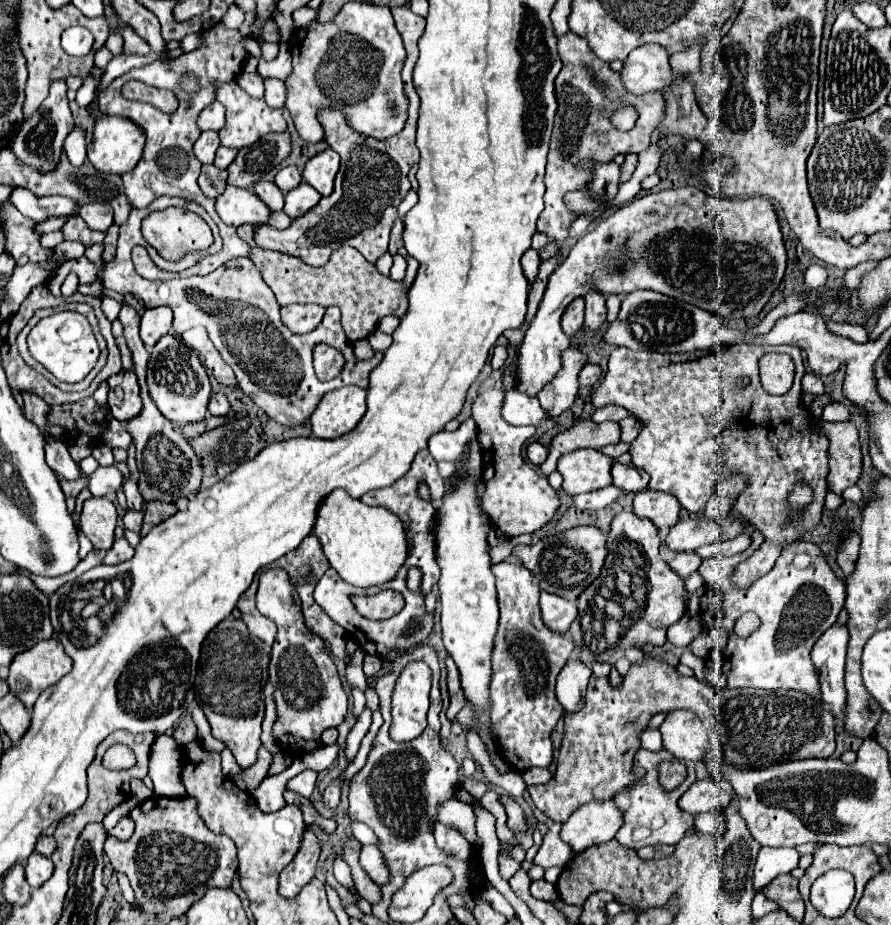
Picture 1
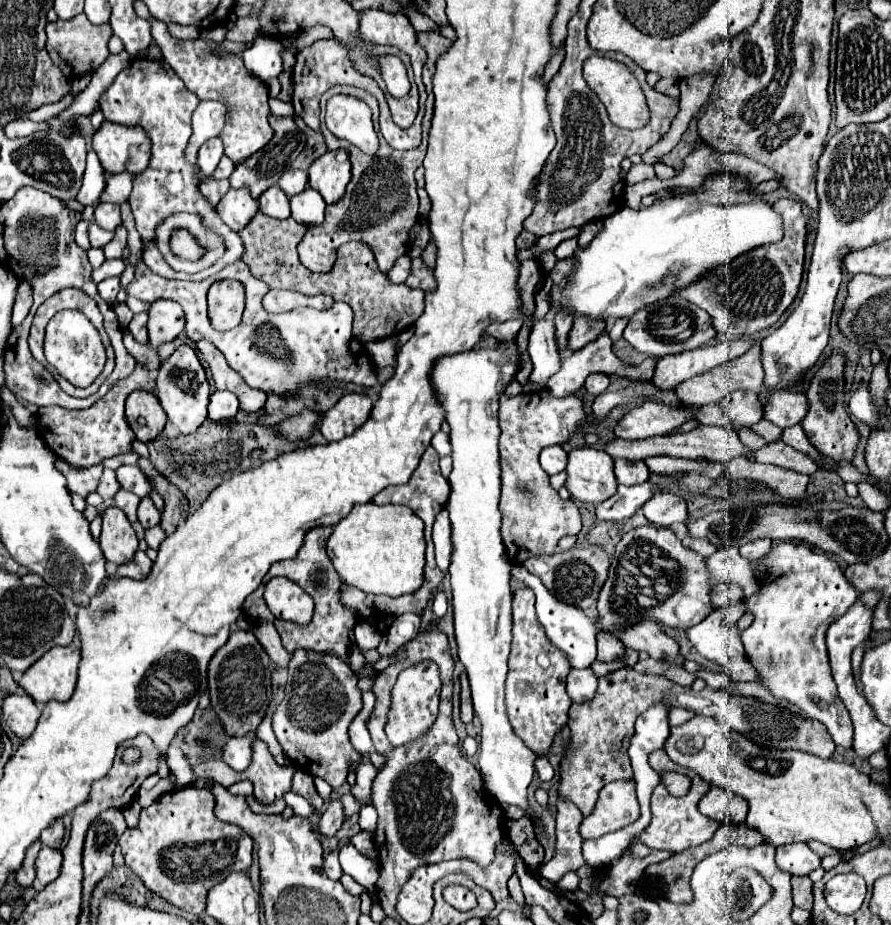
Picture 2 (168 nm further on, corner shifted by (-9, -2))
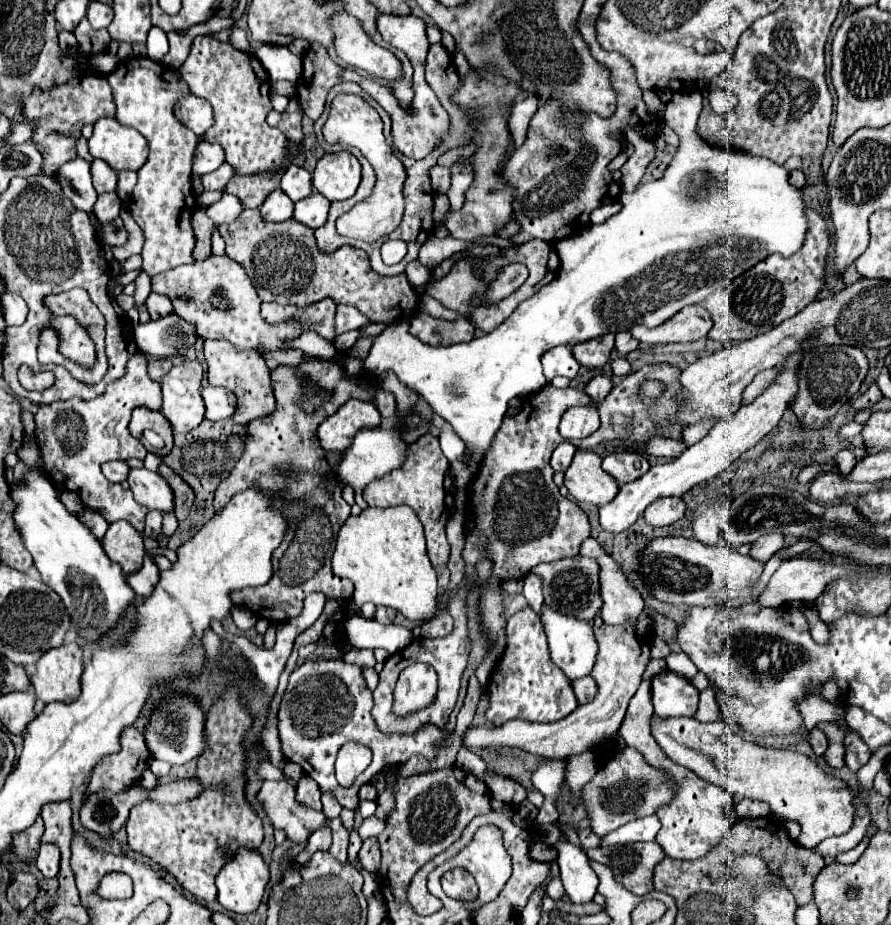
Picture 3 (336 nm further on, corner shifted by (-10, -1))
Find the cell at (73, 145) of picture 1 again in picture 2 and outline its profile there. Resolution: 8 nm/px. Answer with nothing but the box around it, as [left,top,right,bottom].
[77,150,105,206]

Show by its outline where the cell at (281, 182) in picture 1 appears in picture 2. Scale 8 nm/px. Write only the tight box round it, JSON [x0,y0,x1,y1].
[279,170,307,198]

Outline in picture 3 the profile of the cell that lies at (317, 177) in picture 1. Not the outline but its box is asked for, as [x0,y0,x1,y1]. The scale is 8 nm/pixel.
[312,151,360,201]

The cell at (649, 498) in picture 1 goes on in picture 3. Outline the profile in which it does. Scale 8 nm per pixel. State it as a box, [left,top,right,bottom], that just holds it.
[644,497,686,527]

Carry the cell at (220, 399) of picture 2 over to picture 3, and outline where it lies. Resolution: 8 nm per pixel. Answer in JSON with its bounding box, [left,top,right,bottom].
[202,385,236,421]

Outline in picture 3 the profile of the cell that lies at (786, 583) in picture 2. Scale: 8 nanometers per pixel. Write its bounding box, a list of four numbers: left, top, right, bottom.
[844,733,872,771]

